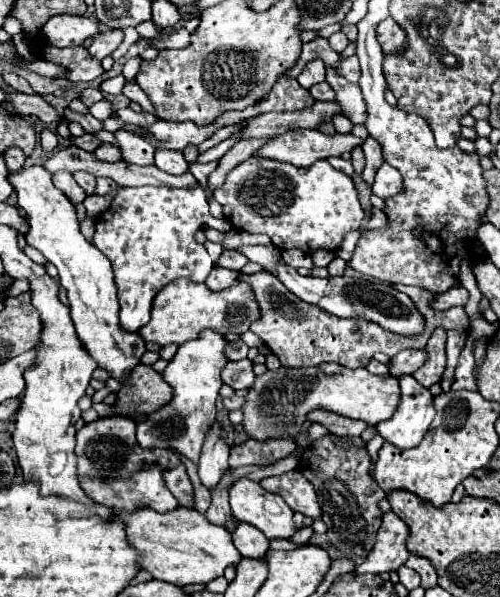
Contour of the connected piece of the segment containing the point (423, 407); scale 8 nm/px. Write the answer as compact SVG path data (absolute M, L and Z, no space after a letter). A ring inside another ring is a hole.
M410 374L398 378L398 382L402 388L402 402L394 418L380 422L376 430L386 442L398 448L414 448L418 442L422 442L426 430L434 420L432 394Z

